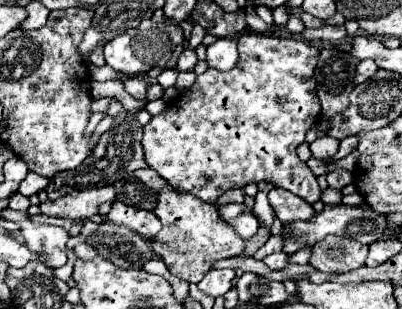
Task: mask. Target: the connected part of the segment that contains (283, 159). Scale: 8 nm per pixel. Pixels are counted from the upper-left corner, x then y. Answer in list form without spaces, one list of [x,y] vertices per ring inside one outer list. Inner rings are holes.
[[[257,32],[241,34],[239,60],[233,70],[219,72],[209,68],[197,76],[195,84],[167,104],[167,108],[153,116],[143,128],[145,162],[161,178],[179,192],[193,194],[203,202],[217,206],[217,200],[229,188],[243,188],[249,182],[267,180],[273,186],[291,190],[305,202],[321,200],[321,188],[311,168],[299,160],[295,148],[305,142],[305,132],[321,116],[321,106],[315,96],[313,70],[319,50],[307,42],[293,38],[275,38]]]

